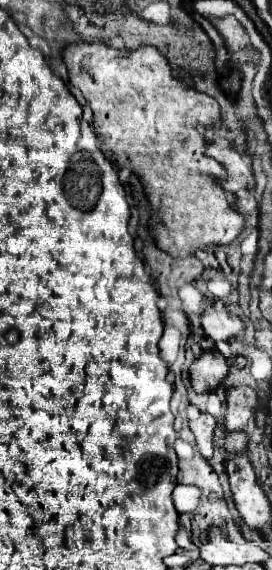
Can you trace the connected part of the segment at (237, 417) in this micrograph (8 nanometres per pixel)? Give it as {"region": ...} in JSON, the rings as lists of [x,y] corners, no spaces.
{"region":[[[234,386],[226,388],[226,406],[228,412],[224,416],[224,428],[228,432],[248,430],[254,424],[256,416],[256,392],[248,386]]]}

